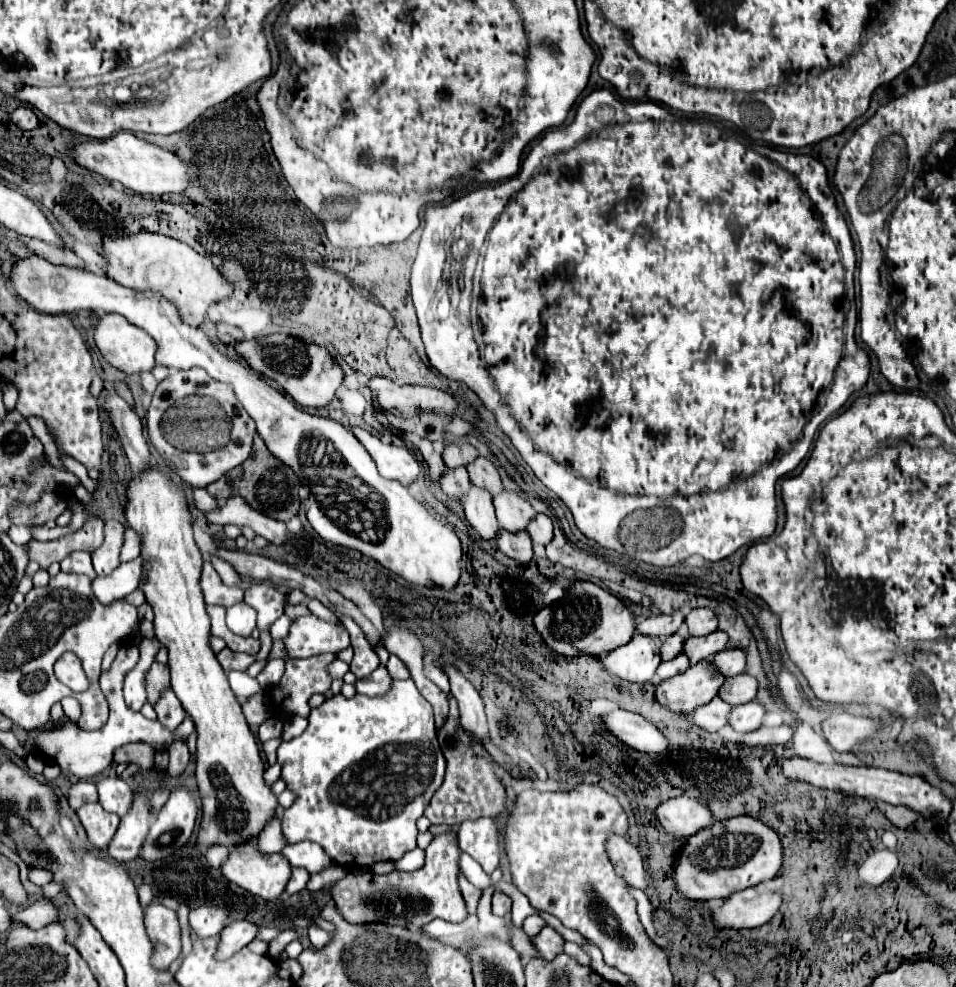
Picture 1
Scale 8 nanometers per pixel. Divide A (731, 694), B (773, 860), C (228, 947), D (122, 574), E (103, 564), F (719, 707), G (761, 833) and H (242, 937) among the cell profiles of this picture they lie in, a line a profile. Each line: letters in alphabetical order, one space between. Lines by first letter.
A
B G
C H
D
E
F

